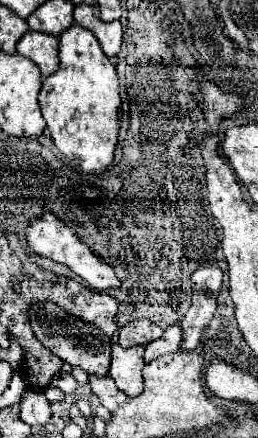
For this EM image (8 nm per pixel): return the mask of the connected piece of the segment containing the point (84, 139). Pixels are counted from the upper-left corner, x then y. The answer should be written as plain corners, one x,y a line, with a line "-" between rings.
73,24
59,36
59,68
43,80
39,104
57,150
77,160
84,172
103,170
113,162
119,136
119,82
93,32

